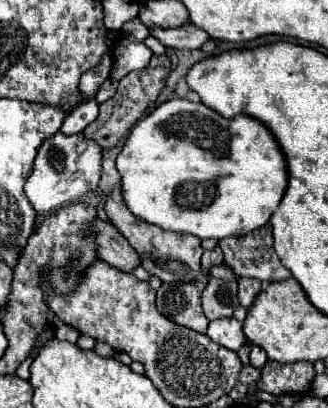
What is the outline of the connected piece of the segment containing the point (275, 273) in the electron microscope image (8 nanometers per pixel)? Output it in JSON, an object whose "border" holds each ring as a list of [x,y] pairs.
{"border":[[[271,224],[247,232],[245,236],[225,238],[219,246],[223,250],[225,264],[231,266],[239,278],[257,278],[267,284],[291,276],[273,250]]]}

